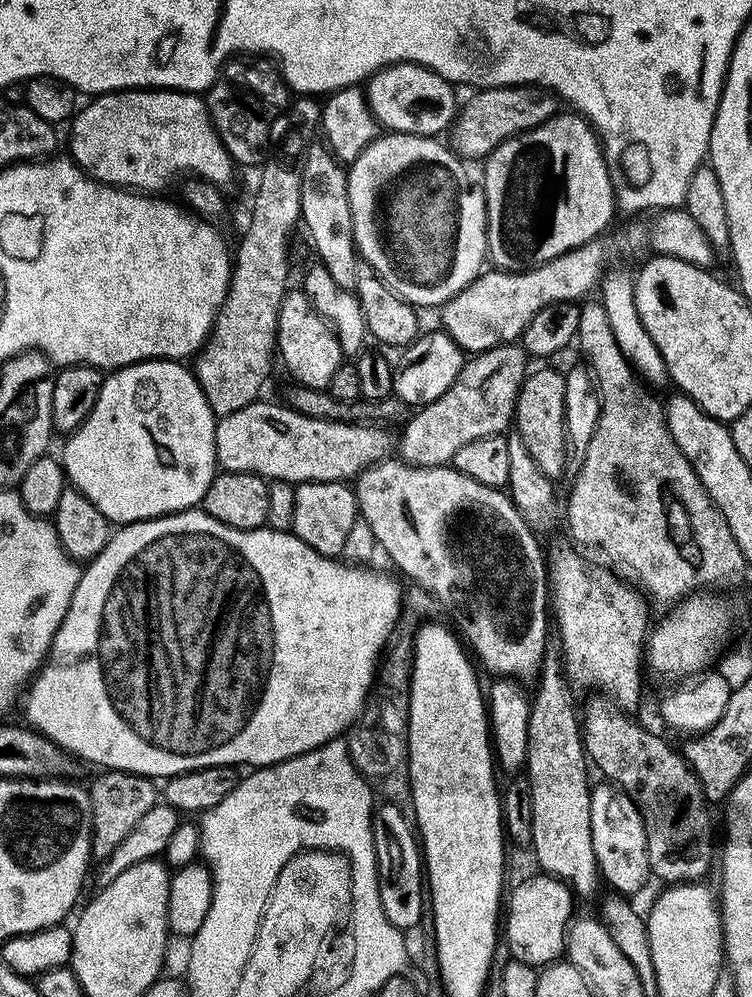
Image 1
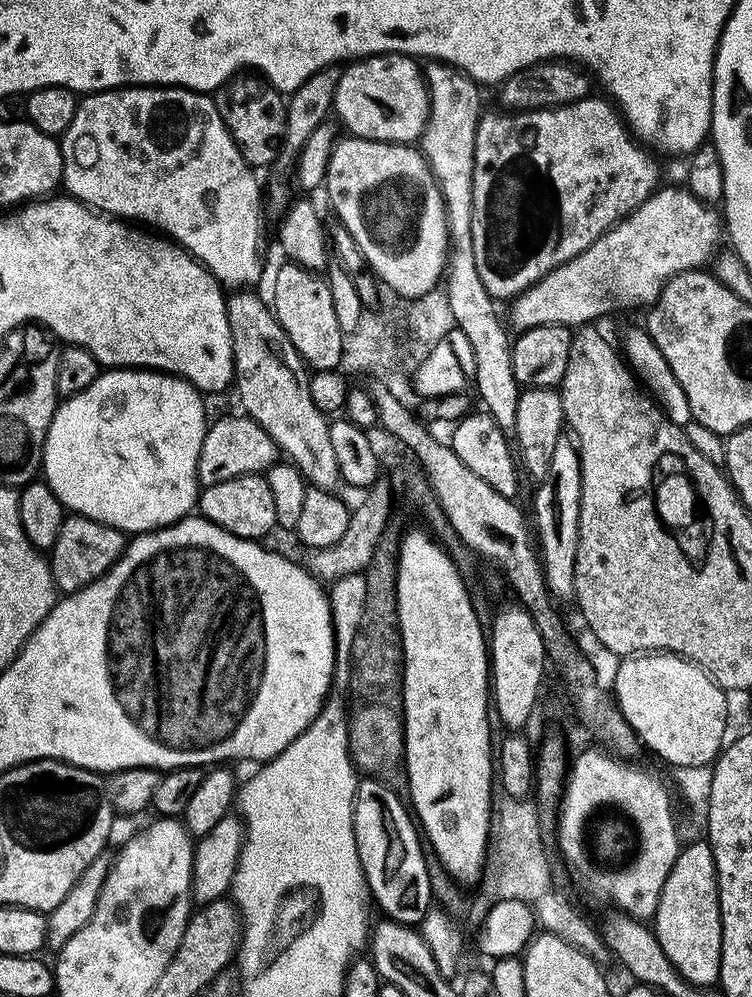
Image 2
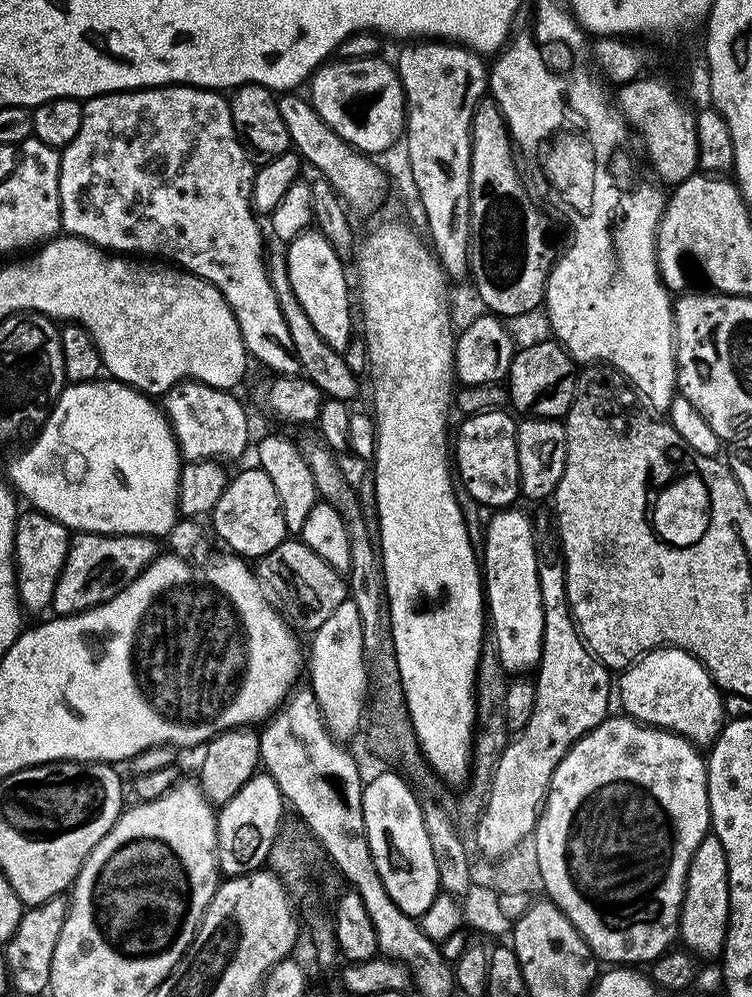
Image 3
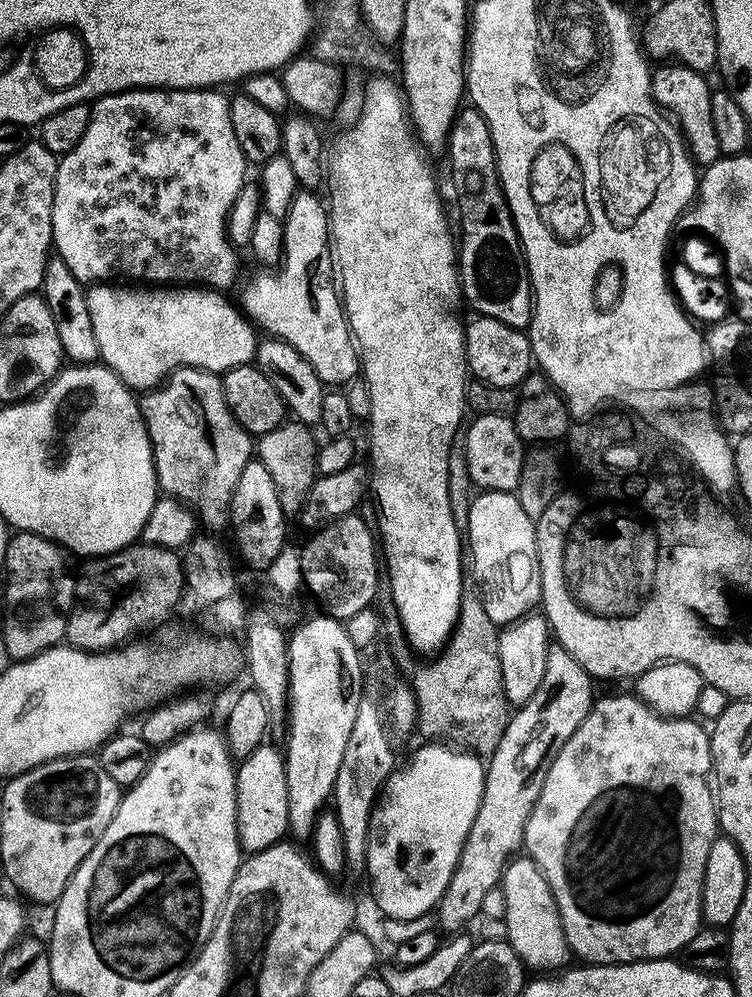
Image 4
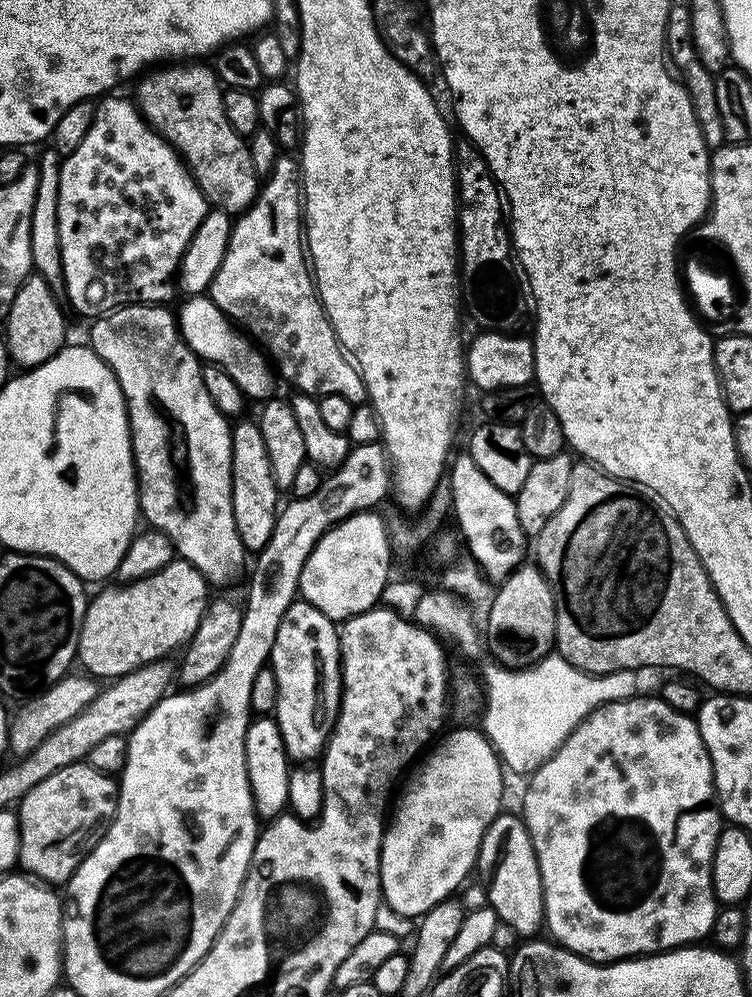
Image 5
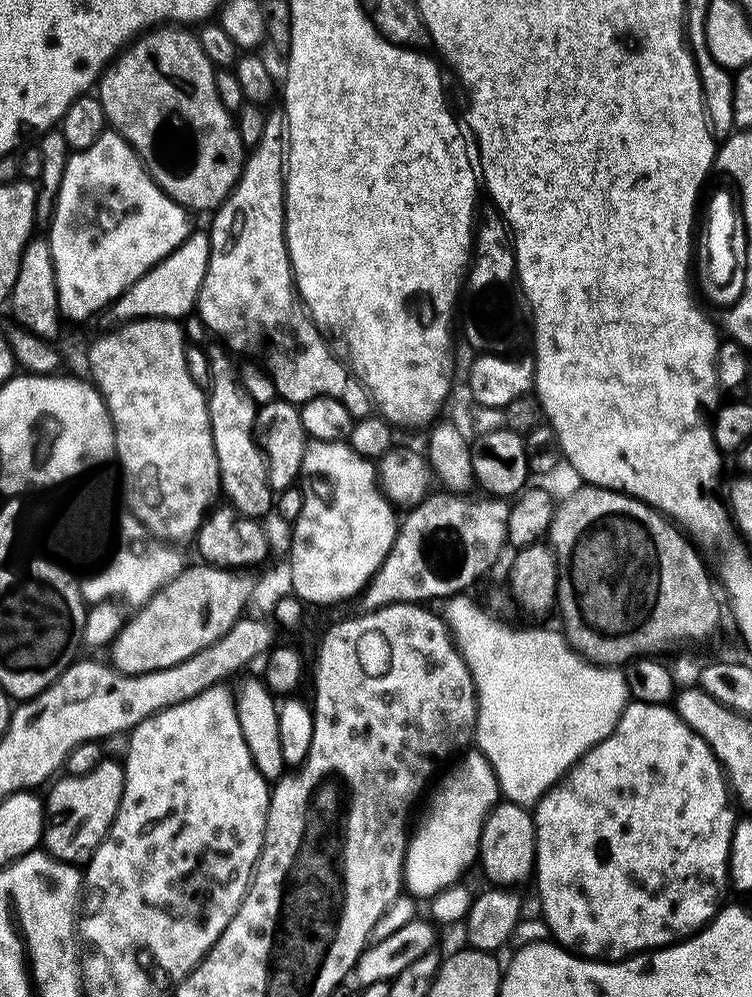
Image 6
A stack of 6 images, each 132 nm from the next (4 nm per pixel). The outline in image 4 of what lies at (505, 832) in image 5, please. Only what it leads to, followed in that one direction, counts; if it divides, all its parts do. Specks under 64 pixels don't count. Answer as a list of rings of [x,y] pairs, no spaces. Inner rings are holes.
[[[520,854],[509,860],[498,887],[505,896],[503,919],[508,927],[506,939],[508,945],[518,954],[525,969],[537,968],[535,971],[540,974],[552,974],[563,969],[569,963],[567,960],[570,960],[570,949],[560,921],[560,911],[554,902],[550,882],[546,882],[542,870],[532,857]]]

